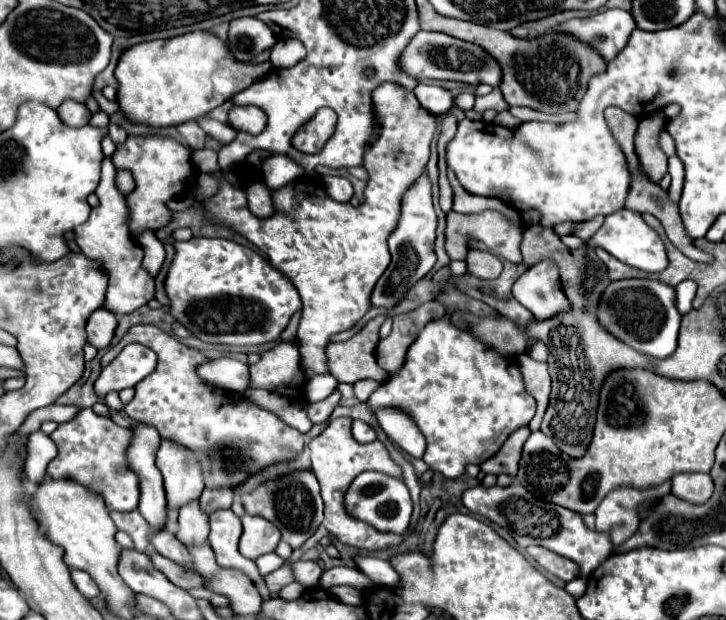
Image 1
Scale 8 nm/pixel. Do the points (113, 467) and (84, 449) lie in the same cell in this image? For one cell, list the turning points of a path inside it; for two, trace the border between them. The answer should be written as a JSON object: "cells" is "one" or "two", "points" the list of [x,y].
{"cells":"one","points":[[98,460]]}

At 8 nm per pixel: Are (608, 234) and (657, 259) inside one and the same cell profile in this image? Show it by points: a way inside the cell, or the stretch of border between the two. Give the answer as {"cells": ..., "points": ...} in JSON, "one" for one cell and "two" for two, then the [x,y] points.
{"cells":"one","points":[[631,255]]}

